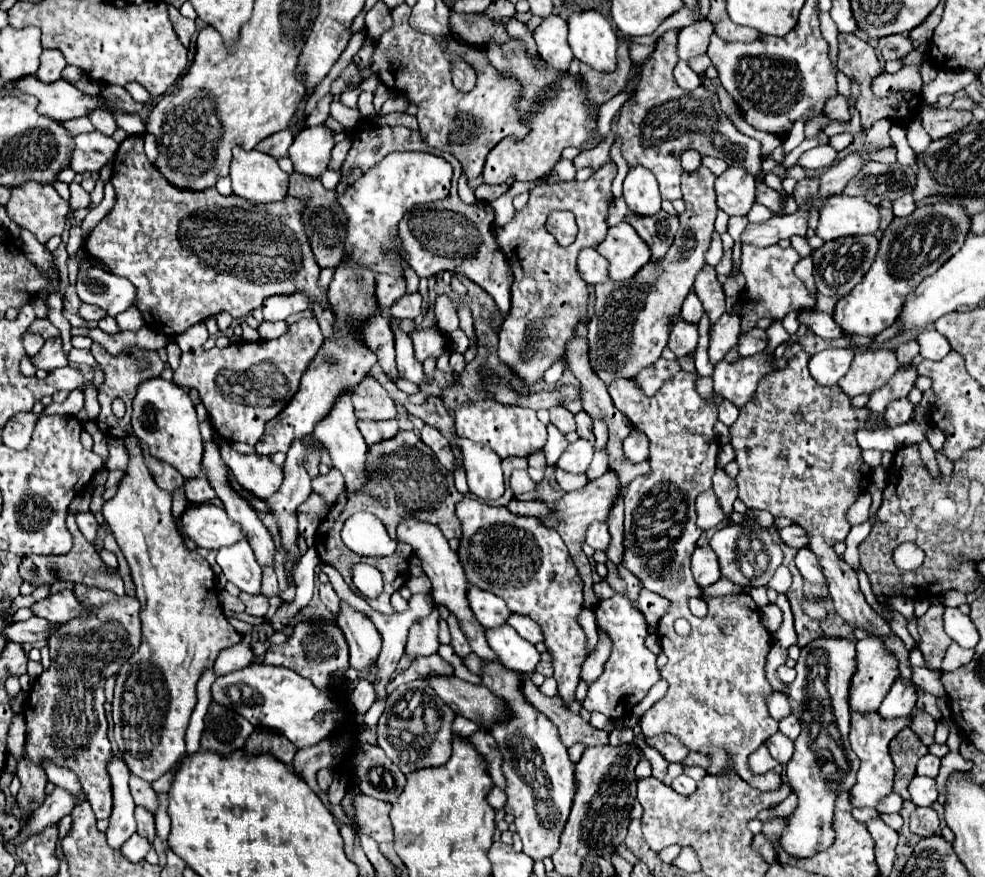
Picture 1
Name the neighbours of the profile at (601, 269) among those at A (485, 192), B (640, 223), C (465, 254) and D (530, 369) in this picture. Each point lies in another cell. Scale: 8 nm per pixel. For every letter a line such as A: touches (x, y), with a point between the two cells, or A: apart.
A: apart
B: apart
C: apart
D: touches (577, 264)

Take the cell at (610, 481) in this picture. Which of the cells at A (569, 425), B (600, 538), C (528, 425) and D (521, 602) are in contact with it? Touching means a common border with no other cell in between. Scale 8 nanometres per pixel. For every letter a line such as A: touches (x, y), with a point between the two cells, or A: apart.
A: apart
B: touches (590, 525)
C: apart
D: touches (569, 555)

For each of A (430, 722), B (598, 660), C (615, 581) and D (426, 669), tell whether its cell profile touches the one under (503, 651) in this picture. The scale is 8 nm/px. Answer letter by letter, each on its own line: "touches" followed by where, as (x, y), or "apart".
A: apart
B: apart
C: apart
D: apart

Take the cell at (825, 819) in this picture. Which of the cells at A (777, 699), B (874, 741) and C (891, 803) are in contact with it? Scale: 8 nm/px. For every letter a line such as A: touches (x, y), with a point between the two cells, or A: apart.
A: touches (787, 701)
B: touches (853, 751)
C: apart

